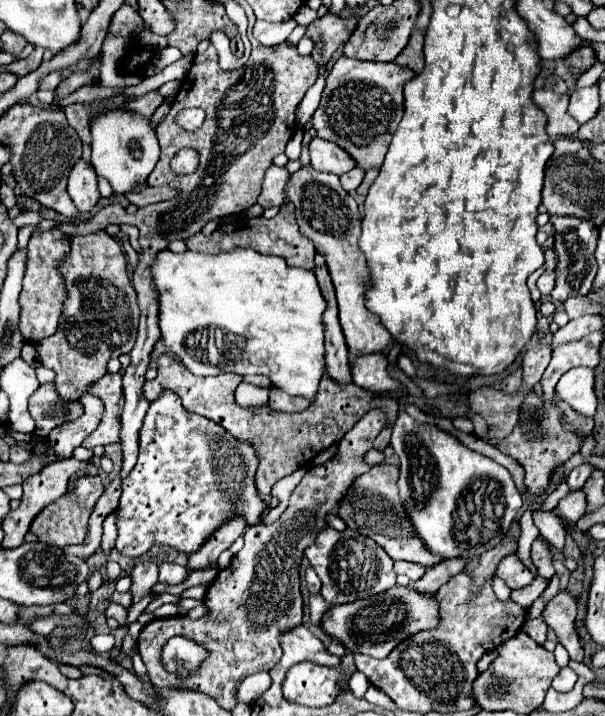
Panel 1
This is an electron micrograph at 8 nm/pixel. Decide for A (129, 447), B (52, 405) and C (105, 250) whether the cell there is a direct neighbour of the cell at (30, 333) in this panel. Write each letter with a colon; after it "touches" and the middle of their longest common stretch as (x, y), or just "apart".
A: touches (64, 232)
B: apart
C: touches (64, 292)

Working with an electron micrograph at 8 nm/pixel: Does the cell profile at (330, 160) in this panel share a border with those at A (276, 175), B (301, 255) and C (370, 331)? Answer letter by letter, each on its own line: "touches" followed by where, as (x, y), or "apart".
A: apart
B: apart
C: touches (324, 171)

